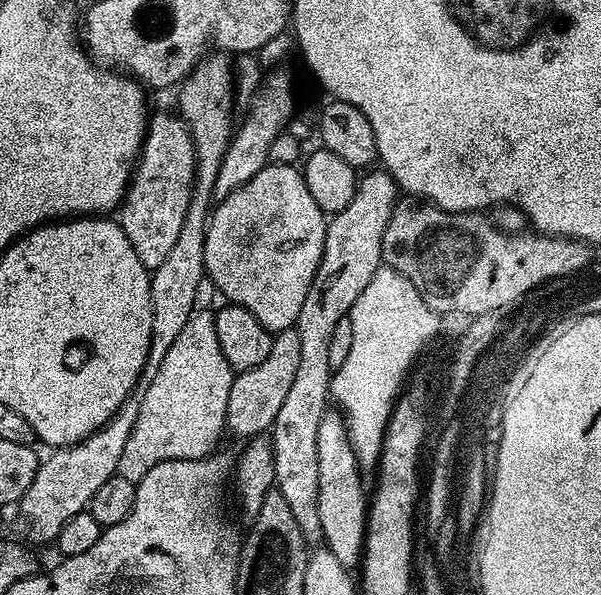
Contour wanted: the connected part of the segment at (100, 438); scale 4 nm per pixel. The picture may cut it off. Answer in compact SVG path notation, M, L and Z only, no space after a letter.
M126 399L115 416L104 427L98 427L88 439L82 439L71 447L52 450L51 456L40 462L33 485L29 485L17 504L28 544L54 544L57 533L61 533L61 525L65 525L69 517L90 508L93 493L97 493L97 489L118 472L121 453L125 453L125 443L129 441L129 433L133 433L138 412L139 399Z

